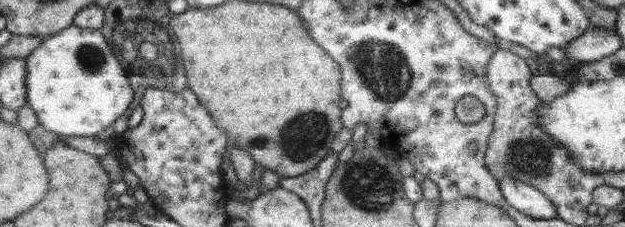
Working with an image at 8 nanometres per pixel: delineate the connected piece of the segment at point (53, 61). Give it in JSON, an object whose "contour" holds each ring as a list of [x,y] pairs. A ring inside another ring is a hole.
{"contour":[[[68,26],[48,36],[26,61],[28,105],[36,110],[40,124],[59,135],[107,135],[111,124],[131,108],[136,97],[129,76],[102,29]]]}

